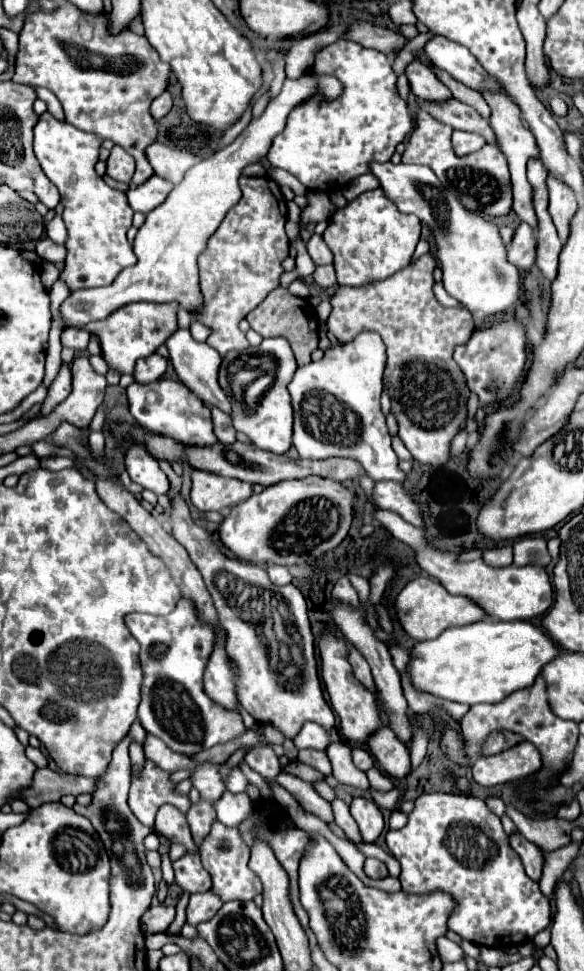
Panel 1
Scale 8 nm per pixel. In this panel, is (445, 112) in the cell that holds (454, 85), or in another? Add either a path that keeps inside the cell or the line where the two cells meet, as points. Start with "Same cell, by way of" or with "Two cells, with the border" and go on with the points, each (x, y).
Two cells, with the border (453, 99), (458, 99), (460, 102), (463, 102), (464, 104), (467, 104), (468, 106), (475, 108), (484, 118), (489, 119)

